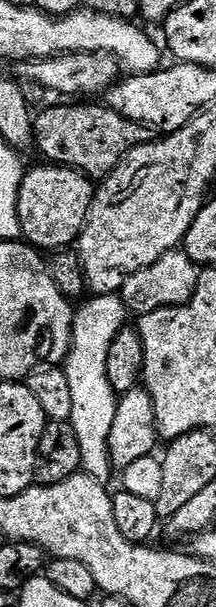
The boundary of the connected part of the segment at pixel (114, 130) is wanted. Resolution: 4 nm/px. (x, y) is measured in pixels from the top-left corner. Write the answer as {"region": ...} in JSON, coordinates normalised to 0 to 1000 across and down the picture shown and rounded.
{"region":[[[361,166],[347,176],[231,176],[213,173],[157,191],[157,232],[153,241],[199,255],[199,264],[278,275],[333,275],[384,288],[412,288],[421,297],[468,298],[519,287],[556,273],[583,254],[671,236],[708,236],[722,217],[704,209],[671,209],[606,196],[579,196],[509,176],[458,173],[435,166]]]}

